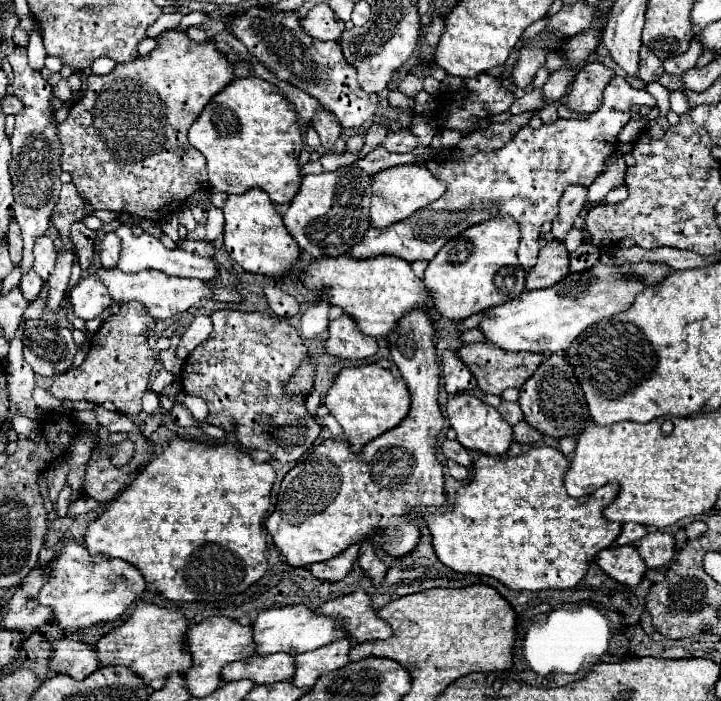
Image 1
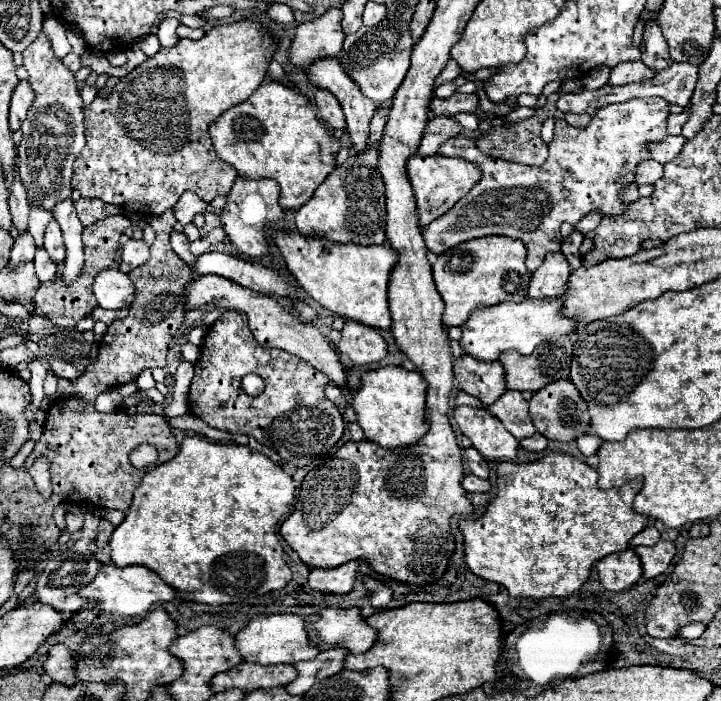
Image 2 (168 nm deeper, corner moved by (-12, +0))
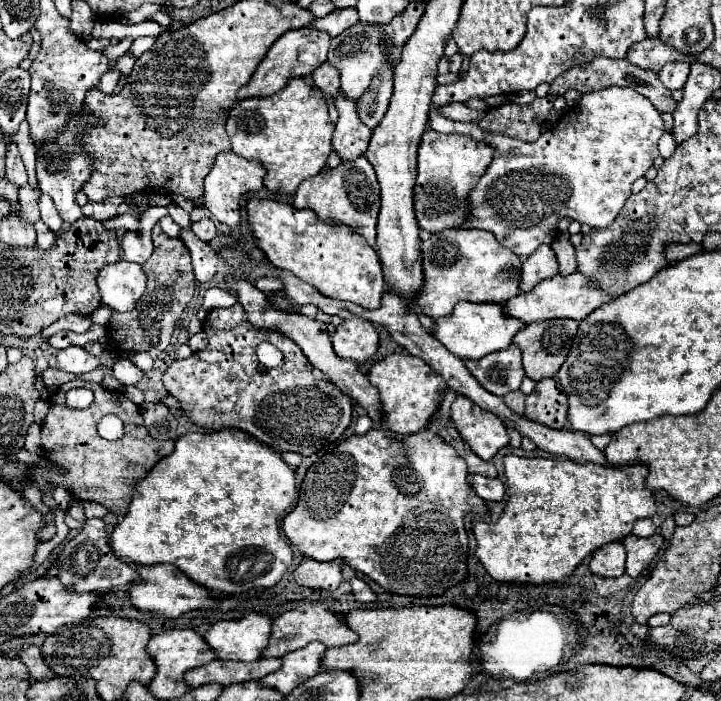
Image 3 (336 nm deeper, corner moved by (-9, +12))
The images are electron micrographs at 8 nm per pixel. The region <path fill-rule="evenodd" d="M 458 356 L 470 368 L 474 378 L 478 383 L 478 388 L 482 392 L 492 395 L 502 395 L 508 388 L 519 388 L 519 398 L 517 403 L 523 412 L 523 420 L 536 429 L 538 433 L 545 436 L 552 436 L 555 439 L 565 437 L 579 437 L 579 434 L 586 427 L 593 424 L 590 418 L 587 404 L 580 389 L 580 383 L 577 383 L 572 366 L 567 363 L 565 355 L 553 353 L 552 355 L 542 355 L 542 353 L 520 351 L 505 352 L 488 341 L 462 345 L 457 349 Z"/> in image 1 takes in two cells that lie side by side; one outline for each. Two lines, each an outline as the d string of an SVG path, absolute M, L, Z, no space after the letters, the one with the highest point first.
M488 341L462 345L461 348L457 349L457 353L476 378L477 387L482 392L498 396L502 395L504 390L508 388L520 389L524 382L536 373L536 369L546 357L542 353L535 352L505 352Z
M553 353L545 357L536 373L520 387L517 403L523 412L523 420L529 426L555 439L577 438L586 427L593 424L580 383L577 383L572 366L563 354Z

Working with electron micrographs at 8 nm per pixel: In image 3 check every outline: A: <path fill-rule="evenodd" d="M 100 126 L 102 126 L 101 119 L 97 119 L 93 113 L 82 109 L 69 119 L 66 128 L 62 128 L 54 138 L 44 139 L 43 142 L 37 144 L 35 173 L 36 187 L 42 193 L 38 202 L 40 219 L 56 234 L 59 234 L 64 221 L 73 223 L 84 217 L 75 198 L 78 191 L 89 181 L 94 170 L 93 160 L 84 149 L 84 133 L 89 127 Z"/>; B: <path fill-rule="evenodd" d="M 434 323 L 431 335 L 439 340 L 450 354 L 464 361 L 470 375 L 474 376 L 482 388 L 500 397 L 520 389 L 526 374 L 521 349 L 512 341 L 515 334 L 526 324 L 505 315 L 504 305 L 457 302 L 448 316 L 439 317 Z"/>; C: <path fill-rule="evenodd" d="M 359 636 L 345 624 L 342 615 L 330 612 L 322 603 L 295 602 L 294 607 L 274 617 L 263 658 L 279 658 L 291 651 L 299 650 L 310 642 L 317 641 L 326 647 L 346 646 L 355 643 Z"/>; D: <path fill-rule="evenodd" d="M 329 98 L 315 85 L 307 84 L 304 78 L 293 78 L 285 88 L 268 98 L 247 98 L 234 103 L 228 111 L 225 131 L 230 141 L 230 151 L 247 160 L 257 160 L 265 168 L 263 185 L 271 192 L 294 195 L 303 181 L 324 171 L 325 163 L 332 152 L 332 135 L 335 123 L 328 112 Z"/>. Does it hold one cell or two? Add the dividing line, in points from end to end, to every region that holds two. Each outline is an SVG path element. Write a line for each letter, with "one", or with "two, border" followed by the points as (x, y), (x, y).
A: two, border (42, 194), (45, 193), (51, 198), (59, 215), (64, 220)
B: two, border (512, 343), (480, 358), (467, 358), (464, 361)
C: one
D: one

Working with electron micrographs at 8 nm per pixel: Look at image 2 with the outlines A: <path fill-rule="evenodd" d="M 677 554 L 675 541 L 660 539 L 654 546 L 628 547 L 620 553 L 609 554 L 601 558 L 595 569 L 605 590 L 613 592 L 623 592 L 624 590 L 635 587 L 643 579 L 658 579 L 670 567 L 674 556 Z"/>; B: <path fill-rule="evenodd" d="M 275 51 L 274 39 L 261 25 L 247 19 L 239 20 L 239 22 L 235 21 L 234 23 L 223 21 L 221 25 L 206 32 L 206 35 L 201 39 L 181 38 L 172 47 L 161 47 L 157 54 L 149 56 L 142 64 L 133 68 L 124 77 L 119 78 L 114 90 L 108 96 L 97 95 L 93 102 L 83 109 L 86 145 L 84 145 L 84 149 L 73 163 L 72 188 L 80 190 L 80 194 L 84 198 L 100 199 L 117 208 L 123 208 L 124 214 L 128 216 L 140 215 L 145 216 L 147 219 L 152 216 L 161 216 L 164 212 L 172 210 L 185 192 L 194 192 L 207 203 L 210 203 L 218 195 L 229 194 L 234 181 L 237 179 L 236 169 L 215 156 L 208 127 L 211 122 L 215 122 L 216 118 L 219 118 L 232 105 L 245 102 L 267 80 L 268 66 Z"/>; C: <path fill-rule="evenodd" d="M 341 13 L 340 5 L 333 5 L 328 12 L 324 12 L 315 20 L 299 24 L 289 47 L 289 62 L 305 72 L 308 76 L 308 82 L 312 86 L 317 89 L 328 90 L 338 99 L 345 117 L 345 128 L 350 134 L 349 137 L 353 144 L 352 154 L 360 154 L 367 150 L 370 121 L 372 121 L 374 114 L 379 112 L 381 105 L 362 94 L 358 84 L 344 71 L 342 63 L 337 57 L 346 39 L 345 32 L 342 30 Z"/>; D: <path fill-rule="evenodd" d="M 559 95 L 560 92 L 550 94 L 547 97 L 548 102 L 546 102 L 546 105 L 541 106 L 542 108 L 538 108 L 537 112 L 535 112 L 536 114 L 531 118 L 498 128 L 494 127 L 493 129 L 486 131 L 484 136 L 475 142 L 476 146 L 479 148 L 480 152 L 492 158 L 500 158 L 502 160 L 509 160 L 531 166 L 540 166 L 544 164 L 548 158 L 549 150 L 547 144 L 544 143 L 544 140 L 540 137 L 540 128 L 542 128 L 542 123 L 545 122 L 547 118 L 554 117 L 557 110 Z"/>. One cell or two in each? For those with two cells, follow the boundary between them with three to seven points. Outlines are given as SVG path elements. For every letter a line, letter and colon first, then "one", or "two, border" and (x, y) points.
A: two, border (633, 549), (640, 561), (643, 578)
B: one
C: two, border (336, 57), (324, 56), (319, 58), (310, 63), (304, 71)
D: one

